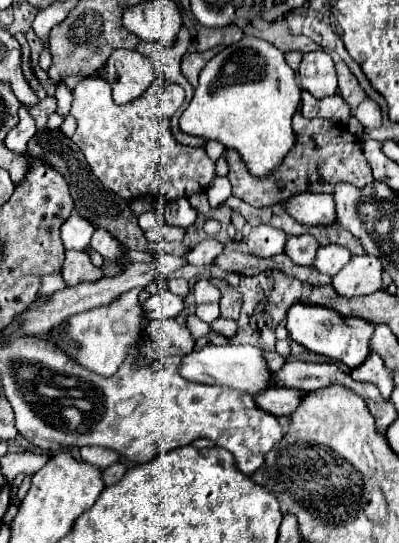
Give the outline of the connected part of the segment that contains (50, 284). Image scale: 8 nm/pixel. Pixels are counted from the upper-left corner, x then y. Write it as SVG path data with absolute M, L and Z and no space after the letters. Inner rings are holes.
M50 274L50 276L42 276L40 280L40 290L38 290L38 300L48 300L54 292L58 290L64 290L66 288L66 282L60 274Z

